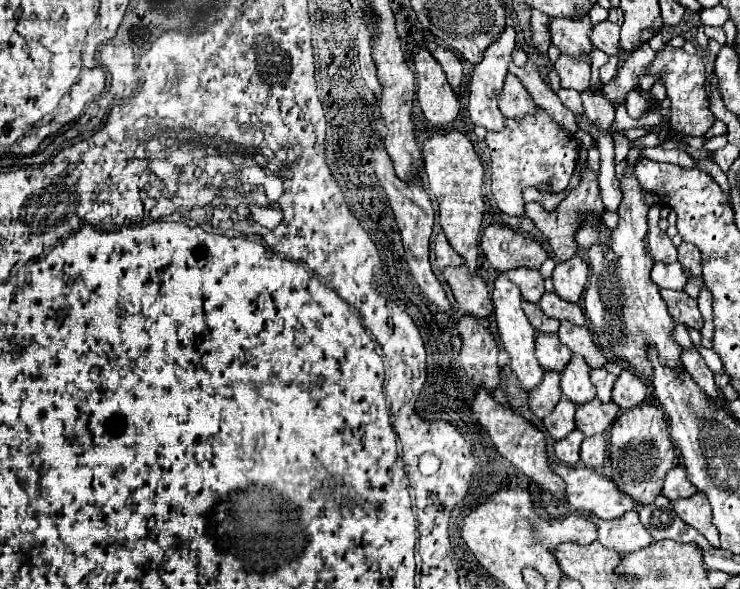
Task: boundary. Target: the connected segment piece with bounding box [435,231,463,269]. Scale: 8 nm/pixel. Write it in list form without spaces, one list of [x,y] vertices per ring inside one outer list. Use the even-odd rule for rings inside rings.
[[[439,231],[435,237],[435,263],[439,269],[445,269],[447,265],[453,265],[453,267],[463,265],[463,259],[453,251],[443,231]]]

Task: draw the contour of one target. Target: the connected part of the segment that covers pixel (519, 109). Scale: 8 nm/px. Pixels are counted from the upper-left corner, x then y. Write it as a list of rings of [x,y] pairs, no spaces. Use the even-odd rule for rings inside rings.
[[[509,73],[505,77],[505,85],[499,95],[499,111],[505,117],[513,117],[513,115],[529,115],[535,109],[537,109],[537,105],[533,103],[533,99],[527,93],[527,89],[523,87],[523,83],[515,75]]]

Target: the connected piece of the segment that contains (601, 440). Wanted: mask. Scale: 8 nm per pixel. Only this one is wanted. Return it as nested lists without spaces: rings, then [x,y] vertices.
[[[595,435],[595,437],[583,439],[579,455],[581,455],[581,461],[585,463],[585,467],[589,467],[589,469],[603,465],[603,461],[605,461],[605,437]]]

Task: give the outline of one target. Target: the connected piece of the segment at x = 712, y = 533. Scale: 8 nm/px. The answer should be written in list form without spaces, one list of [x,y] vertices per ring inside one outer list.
[[[695,493],[691,499],[679,499],[673,503],[673,509],[687,525],[695,527],[709,541],[711,547],[719,549],[719,533],[711,523],[711,507],[705,495]]]

